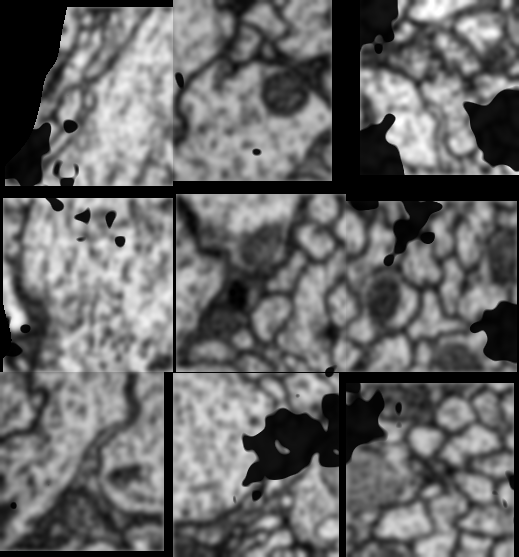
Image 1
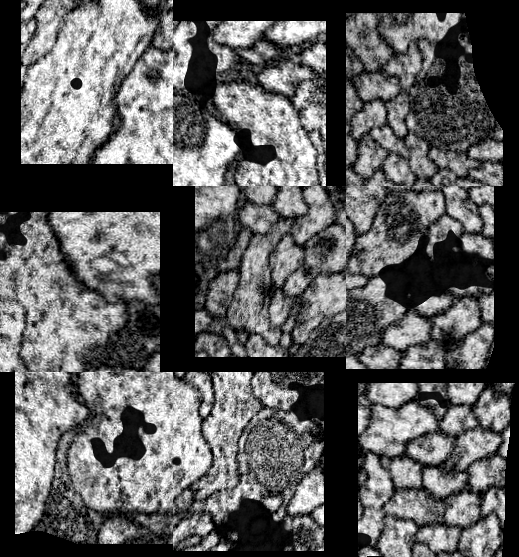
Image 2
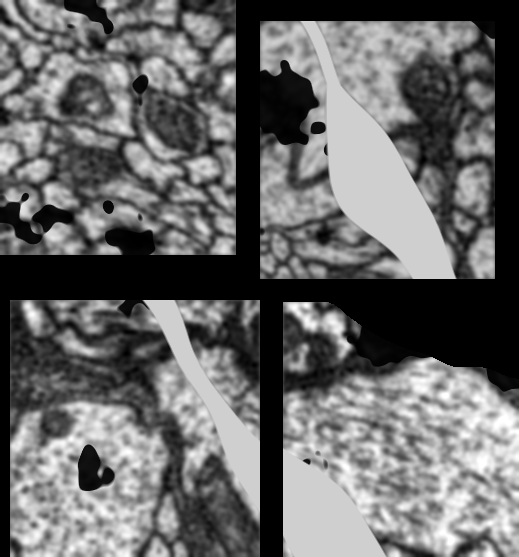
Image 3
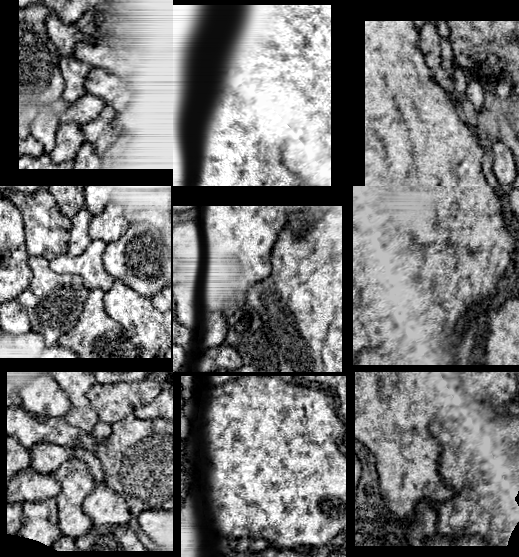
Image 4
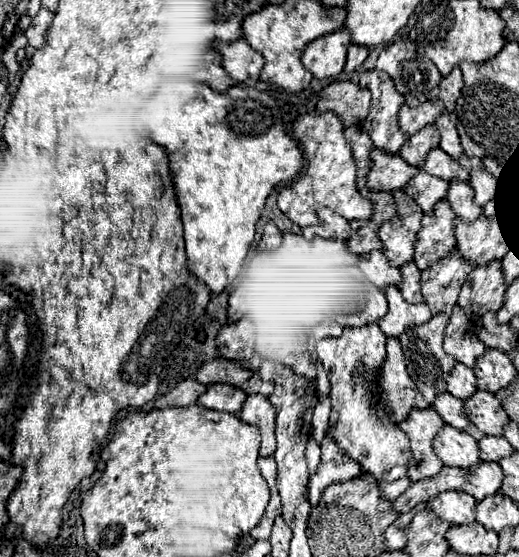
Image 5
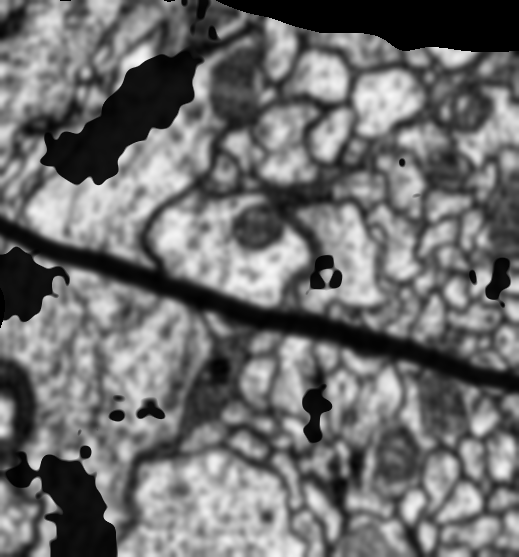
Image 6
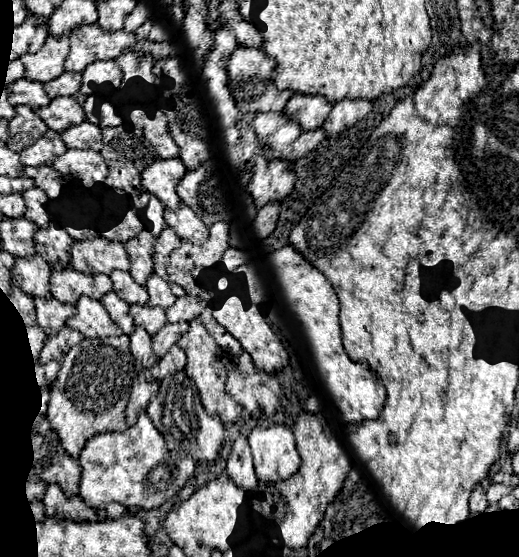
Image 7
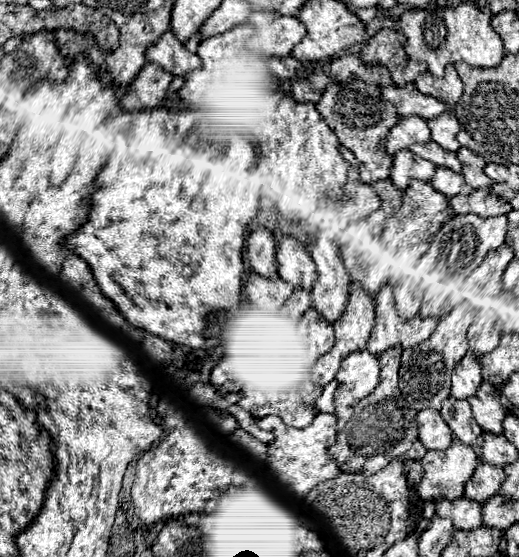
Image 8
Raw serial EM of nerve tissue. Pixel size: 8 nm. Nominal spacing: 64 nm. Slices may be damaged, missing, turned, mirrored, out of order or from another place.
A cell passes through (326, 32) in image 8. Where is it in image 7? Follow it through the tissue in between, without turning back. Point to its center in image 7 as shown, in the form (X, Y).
(218, 518)

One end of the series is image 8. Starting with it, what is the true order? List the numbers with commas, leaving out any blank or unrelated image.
8, 2, 1, 6, 4, 5, 3, 7

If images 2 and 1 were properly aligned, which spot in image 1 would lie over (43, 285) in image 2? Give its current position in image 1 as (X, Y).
(159, 262)

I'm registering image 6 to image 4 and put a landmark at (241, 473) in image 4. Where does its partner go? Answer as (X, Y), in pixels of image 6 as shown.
(220, 556)

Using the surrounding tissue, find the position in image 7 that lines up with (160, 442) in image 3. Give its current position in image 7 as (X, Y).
(406, 75)

